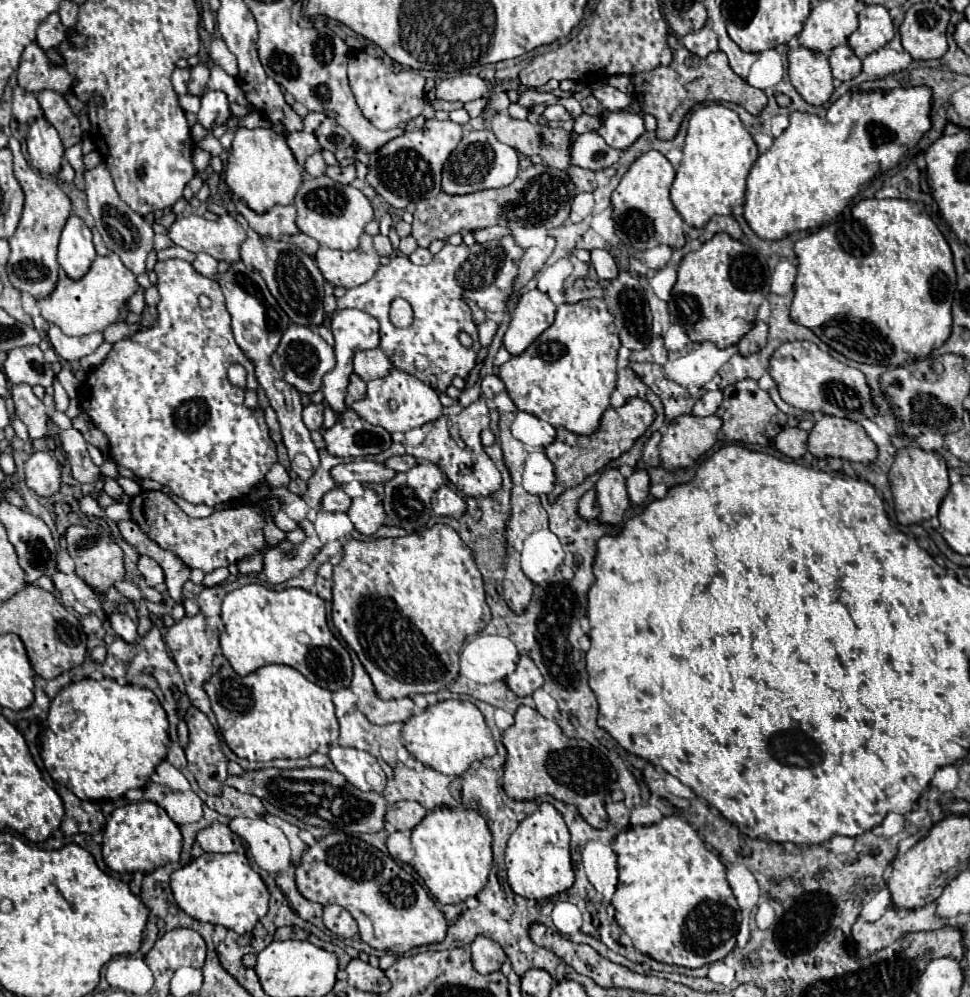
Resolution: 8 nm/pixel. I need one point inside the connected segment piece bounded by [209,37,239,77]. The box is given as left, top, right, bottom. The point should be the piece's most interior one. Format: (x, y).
(218, 51)

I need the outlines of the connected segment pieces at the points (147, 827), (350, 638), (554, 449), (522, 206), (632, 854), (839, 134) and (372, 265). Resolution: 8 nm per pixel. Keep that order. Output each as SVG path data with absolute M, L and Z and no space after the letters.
M151 801L129 803L111 813L103 829L103 859L117 873L151 873L165 863L175 863L181 853L181 831L163 807Z
M437 523L433 527L421 529L421 533L415 531L415 533L403 535L403 537L379 537L375 541L349 539L343 547L343 559L333 569L333 623L339 629L339 633L343 635L343 639L355 649L365 671L371 675L377 695L381 699L397 699L397 697L407 697L407 695L415 695L415 693L437 693L443 685L449 687L459 675L459 653L461 653L465 637L479 633L481 629L485 629L485 625L489 621L491 621L491 609L485 601L483 579L475 565L473 551L465 545L465 541L459 537L459 533L449 525Z
M632 397L623 406L617 409L610 407L603 413L599 429L593 435L585 437L585 447L583 447L583 437L581 435L575 435L571 431L559 427L555 441L549 447L545 447L545 455L553 463L555 477L557 477L555 491L549 497L557 497L565 489L577 487L579 483L583 483L585 477L603 469L611 459L617 459L623 451L629 451L631 445L635 443L635 439L641 437L649 425L653 423L653 419L655 419L655 411L651 409L651 405L645 403L642 399Z
M531 165L523 169L511 185L501 189L483 189L467 195L447 195L441 191L437 197L419 201L417 211L413 213L415 219L411 235L421 247L429 247L435 239L445 239L461 231L479 231L493 225L505 225L511 229L543 225L553 229L567 221L569 205L575 195L577 189L565 171L545 165Z
M677 815L663 817L659 823L647 827L629 827L613 841L613 851L619 857L619 885L611 899L619 927L629 935L633 947L659 963L681 965L697 969L719 959L725 959L733 947L739 931L741 909L725 879L721 859L705 847L699 833Z
M900 87L891 91L849 91L829 107L829 119L819 119L809 113L791 113L791 123L779 135L771 149L755 161L747 177L747 201L743 217L757 237L777 241L795 231L815 229L835 219L849 201L867 187L869 181L883 171L895 167L903 155L917 145L917 141L931 129L929 119L931 91L927 87Z
M363 233L361 243L355 251L343 253L329 247L319 247L315 253L317 267L331 285L345 289L367 283L379 269L379 255L373 247L373 237Z

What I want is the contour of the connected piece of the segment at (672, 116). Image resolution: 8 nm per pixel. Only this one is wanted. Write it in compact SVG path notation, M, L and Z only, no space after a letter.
M673 33L667 39L669 39L671 51L673 51L671 65L657 67L647 73L637 73L631 79L633 81L633 97L637 101L641 101L641 111L649 113L657 119L657 131L655 131L657 139L673 139L679 131L679 125L681 125L685 113L697 103L731 101L731 103L745 107L751 115L757 115L767 105L767 97L761 89L751 87L745 79L741 79L739 75L729 71L727 55L723 51L713 51L711 55L701 59L697 55L691 55Z

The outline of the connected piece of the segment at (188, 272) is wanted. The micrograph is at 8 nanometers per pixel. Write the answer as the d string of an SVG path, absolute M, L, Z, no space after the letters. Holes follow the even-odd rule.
M181 259L157 261L153 271L157 273L157 289L161 295L157 325L141 329L113 345L107 359L87 375L81 391L81 407L95 427L107 435L109 453L117 463L129 467L143 479L169 485L175 495L193 505L215 507L247 495L277 463L275 443L265 423L267 395L263 395L255 379L255 363L235 343L231 315L219 283L197 273L189 261ZM199 295L211 299L209 309L199 307ZM233 363L241 363L247 369L247 389L257 393L257 409L245 407L245 389L229 383L227 367Z

